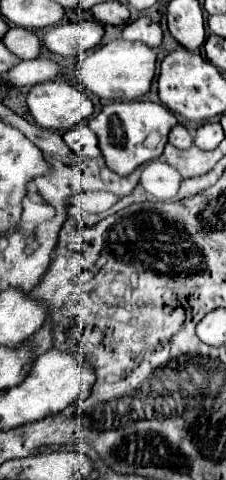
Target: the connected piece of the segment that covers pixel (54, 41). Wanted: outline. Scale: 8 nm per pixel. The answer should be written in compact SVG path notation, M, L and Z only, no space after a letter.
M80 20L50 28L44 36L44 46L58 56L76 56L80 52L96 48L102 36L102 24L98 24L96 20Z

